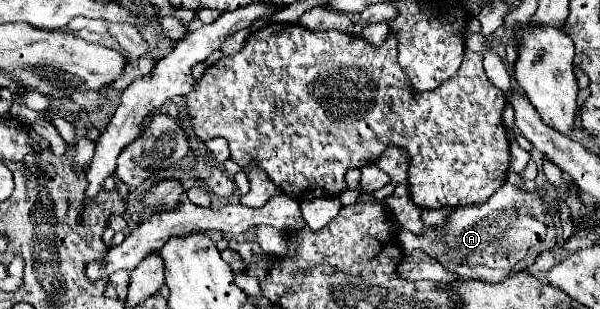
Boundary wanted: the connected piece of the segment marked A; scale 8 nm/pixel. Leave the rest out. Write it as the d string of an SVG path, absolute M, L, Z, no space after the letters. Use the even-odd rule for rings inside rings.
M506 182L490 196L490 200L466 208L454 208L448 224L440 230L428 228L424 236L414 236L410 230L400 232L398 244L402 250L424 250L448 272L454 272L460 278L502 282L508 276L532 266L540 252L552 250L556 244L556 228L538 194L524 192Z

